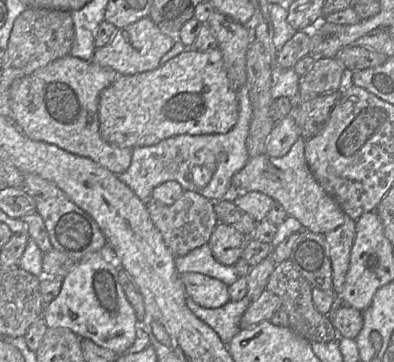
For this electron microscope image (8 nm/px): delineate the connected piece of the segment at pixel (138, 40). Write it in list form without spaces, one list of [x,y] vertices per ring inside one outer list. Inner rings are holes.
[[[149,16],[118,29],[105,46],[96,49],[93,62],[101,67],[108,67],[120,75],[133,75],[156,69],[161,58],[174,46],[177,37],[168,35],[152,21]]]

